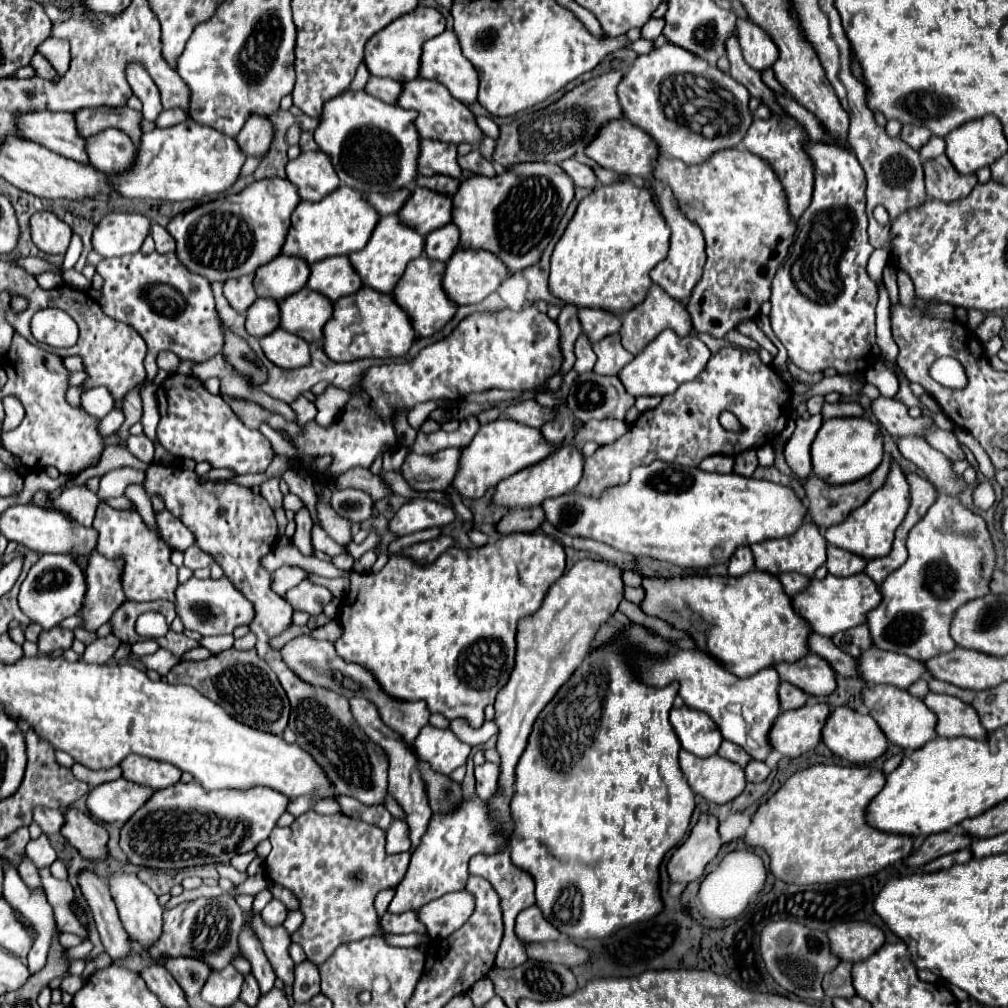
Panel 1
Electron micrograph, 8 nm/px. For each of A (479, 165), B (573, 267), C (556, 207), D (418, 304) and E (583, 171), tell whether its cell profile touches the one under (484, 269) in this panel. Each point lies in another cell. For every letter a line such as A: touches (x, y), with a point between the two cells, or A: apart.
A: apart
B: apart
C: touches (490, 252)
D: touches (444, 287)
E: apart

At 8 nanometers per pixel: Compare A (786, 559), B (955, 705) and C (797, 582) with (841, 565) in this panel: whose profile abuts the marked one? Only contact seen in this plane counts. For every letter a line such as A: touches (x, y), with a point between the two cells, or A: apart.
A: touches (826, 554)
B: apart
C: apart

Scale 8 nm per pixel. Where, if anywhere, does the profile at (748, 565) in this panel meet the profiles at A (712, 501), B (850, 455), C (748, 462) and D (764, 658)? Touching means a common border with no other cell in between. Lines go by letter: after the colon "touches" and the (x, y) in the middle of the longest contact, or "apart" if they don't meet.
A: touches (735, 550)
B: apart
C: apart
D: touches (741, 574)

